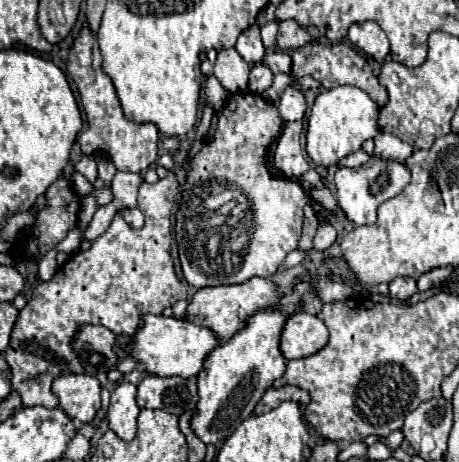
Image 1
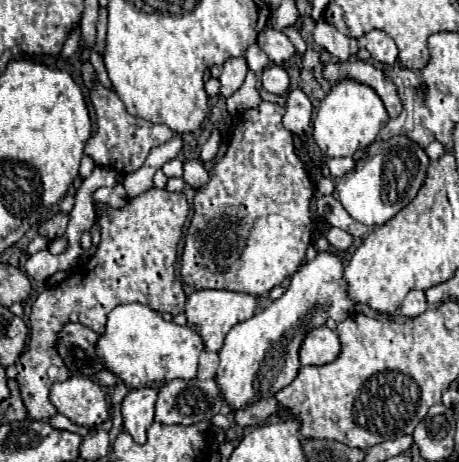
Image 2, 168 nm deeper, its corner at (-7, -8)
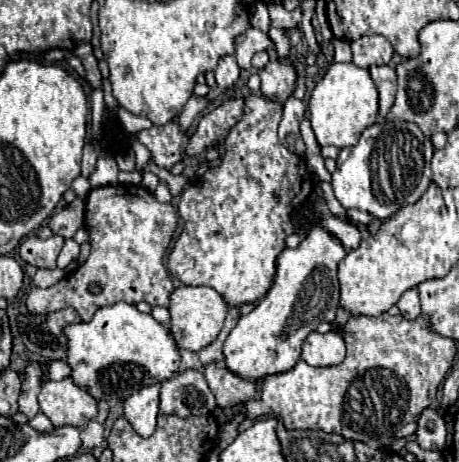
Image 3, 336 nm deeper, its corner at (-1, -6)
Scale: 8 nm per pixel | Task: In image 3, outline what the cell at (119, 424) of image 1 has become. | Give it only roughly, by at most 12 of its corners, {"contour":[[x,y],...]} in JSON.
{"contour":[[160,384],[134,392],[124,416],[144,438],[156,430]]}

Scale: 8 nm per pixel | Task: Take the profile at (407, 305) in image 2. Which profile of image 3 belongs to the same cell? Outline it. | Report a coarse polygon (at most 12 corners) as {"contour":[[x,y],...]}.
{"contour":[[416,288],[406,290],[398,308],[406,320],[420,316]]}

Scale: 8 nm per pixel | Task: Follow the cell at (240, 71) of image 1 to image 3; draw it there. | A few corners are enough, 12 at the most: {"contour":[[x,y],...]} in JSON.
{"contour":[[234,56],[220,58],[214,74],[220,90],[238,80]]}

